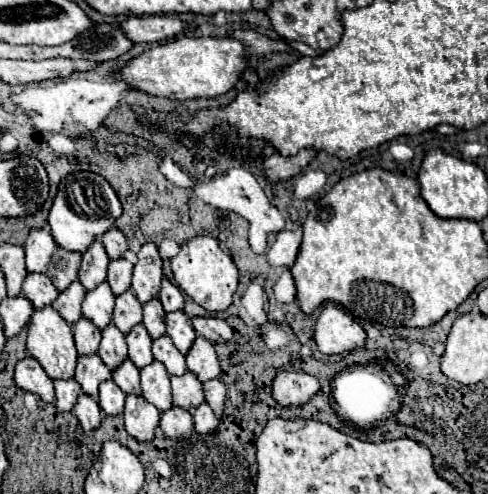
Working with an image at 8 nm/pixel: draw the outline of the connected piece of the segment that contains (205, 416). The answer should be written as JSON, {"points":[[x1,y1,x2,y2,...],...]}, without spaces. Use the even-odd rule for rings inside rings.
{"points":[[202,402,196,410,194,410,194,426,198,432,214,432,218,426,218,416,214,414,214,410,210,410,210,406,206,402]]}

